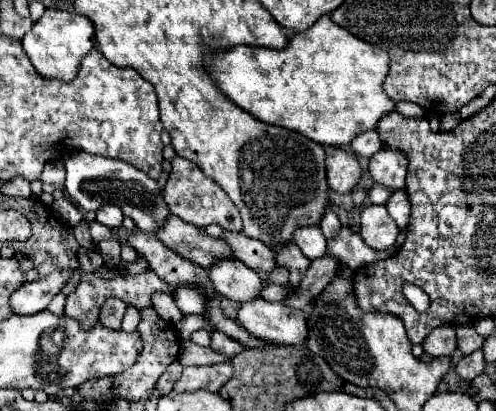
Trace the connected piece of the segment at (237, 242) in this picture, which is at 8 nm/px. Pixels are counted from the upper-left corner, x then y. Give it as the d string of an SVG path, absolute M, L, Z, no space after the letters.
M224 231L222 233L222 241L232 247L232 253L246 263L250 269L254 269L260 279L266 279L266 275L274 269L274 253L270 251L270 247L266 247L262 241L258 239L250 239L248 235L242 233L230 233Z

